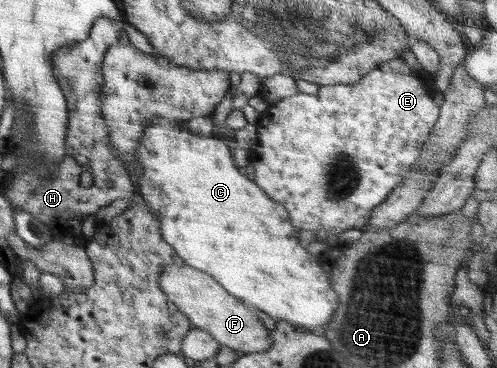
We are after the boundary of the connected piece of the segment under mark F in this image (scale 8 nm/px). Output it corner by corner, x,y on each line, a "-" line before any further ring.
164,266
158,276
159,288
193,326
206,330
215,341
239,352
265,352
271,348
271,330
257,318
250,306
231,296
210,274
191,266

